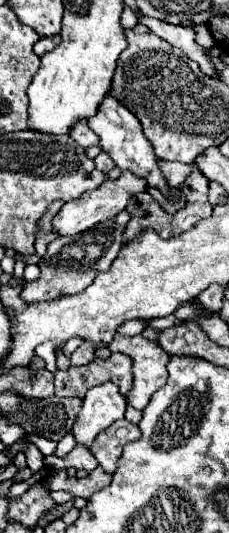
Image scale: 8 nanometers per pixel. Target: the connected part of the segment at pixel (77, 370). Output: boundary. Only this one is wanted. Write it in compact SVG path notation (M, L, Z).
M110 354L108 358L94 358L84 366L70 366L68 370L56 370L56 396L84 398L92 386L112 382L120 388L122 396L128 396L132 388L132 358L124 354Z

